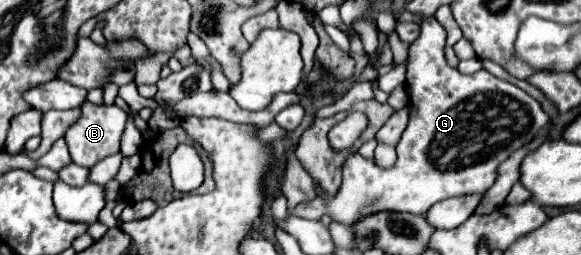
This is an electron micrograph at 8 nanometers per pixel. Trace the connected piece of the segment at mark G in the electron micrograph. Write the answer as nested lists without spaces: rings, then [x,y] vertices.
[[[434,16],[426,18],[420,28],[418,40],[410,46],[406,72],[414,110],[408,128],[396,144],[396,164],[380,168],[374,160],[360,156],[360,152],[350,152],[342,168],[340,190],[330,198],[302,204],[292,214],[310,220],[330,216],[334,222],[352,228],[376,212],[426,214],[438,200],[484,194],[496,180],[498,164],[514,150],[530,144],[548,124],[550,118],[540,102],[512,82],[500,80],[486,70],[464,76],[450,68],[444,60],[446,30]]]

